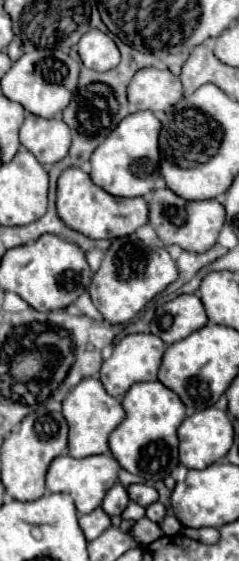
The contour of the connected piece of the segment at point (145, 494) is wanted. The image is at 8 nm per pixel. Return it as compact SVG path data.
M130 485L128 487L128 495L130 495L130 499L134 503L138 503L142 507L148 507L154 501L158 501L158 491L152 485Z

